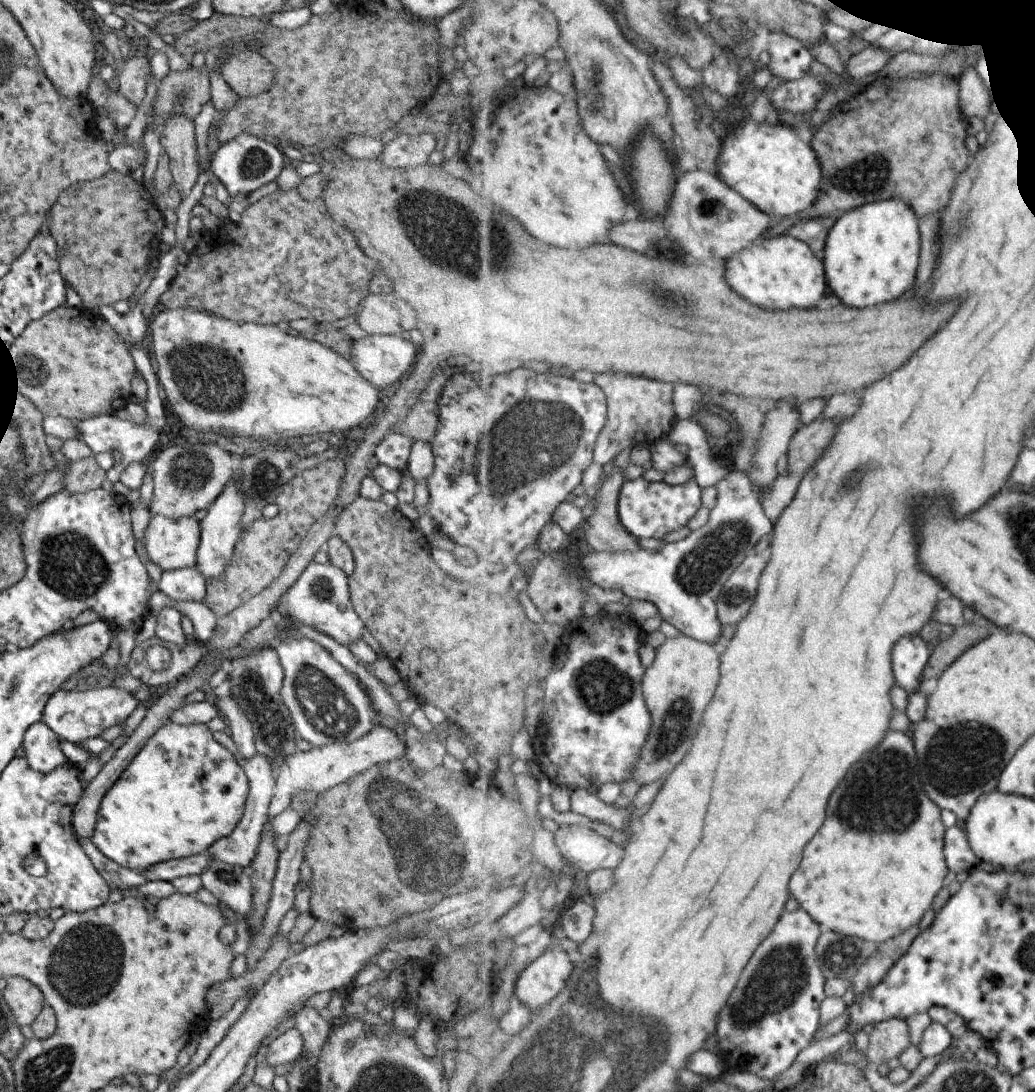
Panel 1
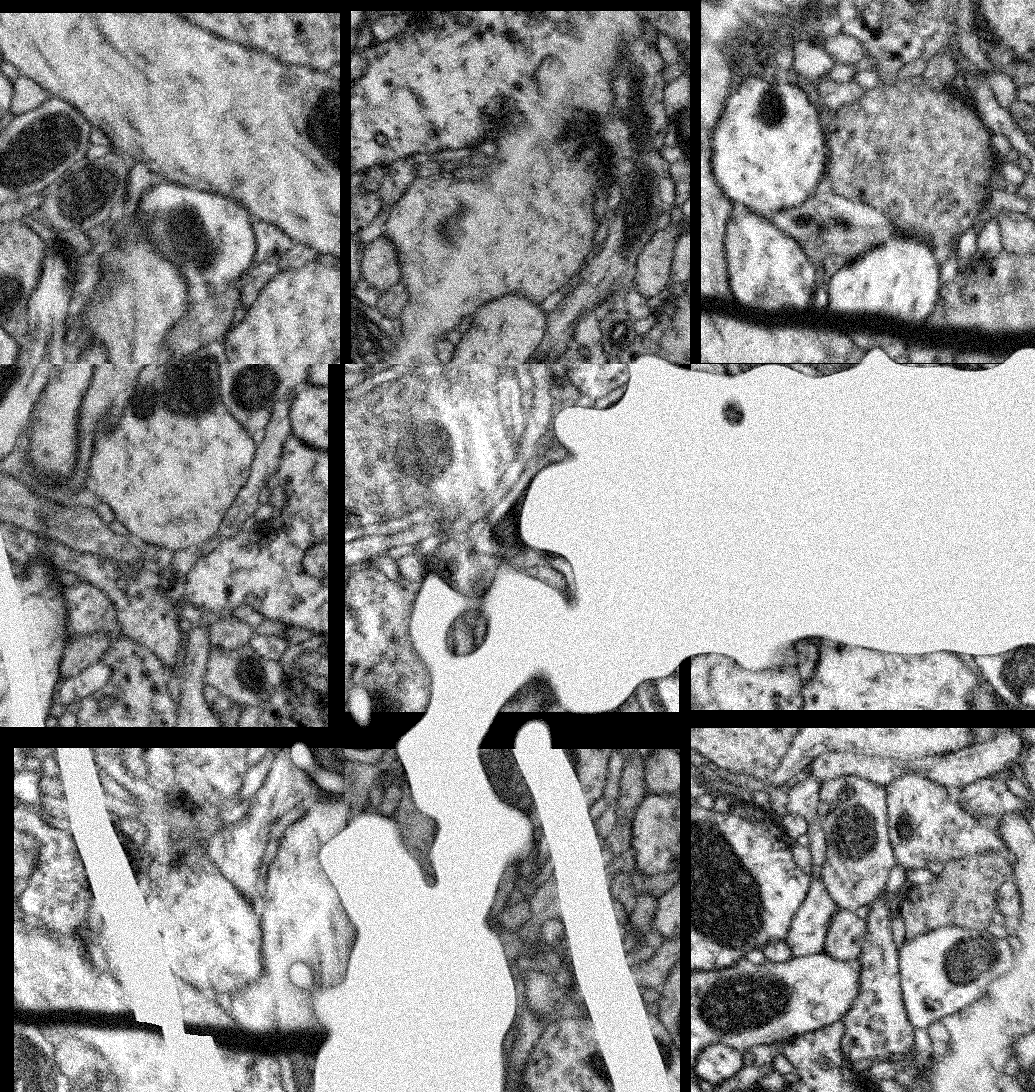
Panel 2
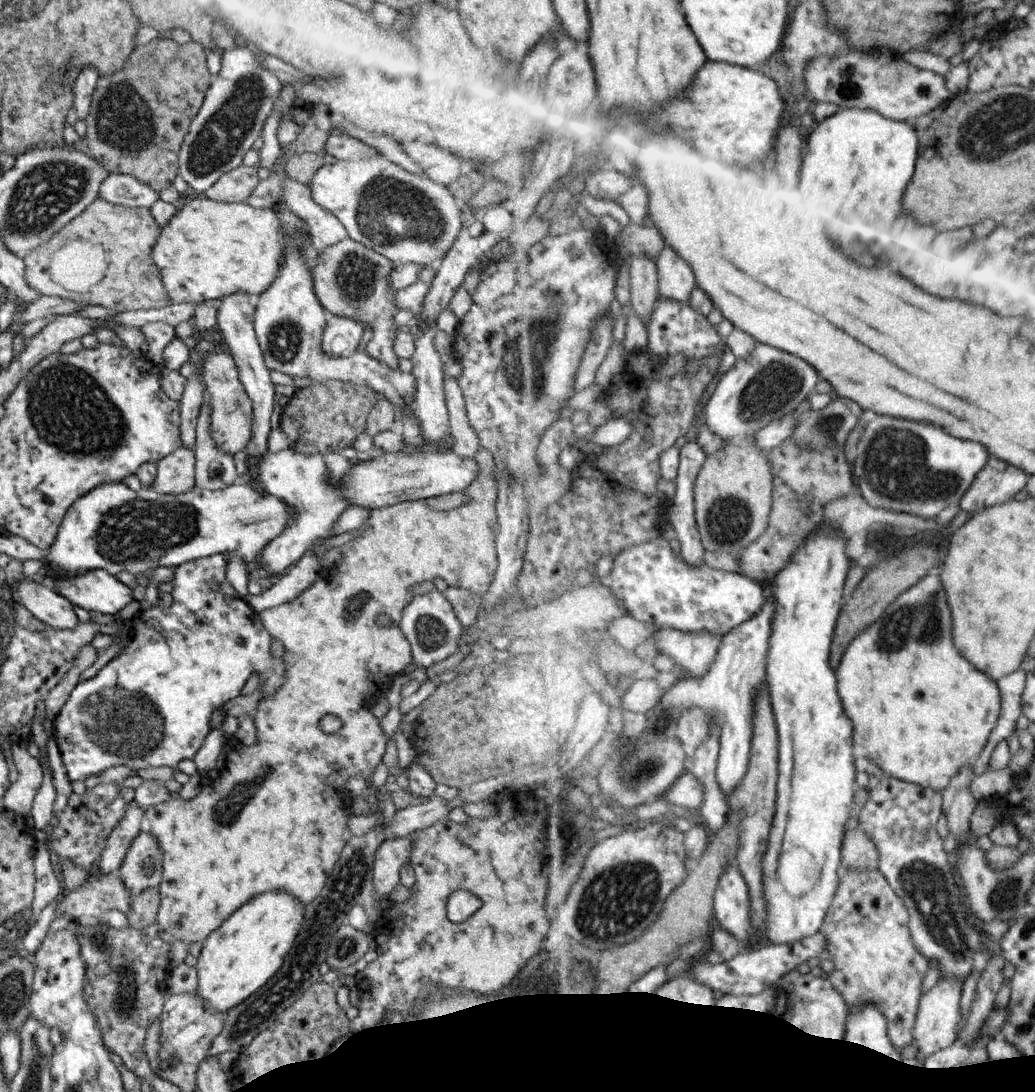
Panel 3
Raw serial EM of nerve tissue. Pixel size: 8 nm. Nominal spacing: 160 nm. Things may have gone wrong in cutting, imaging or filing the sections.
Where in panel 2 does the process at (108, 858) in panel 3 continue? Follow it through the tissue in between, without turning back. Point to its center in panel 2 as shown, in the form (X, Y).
(402, 171)

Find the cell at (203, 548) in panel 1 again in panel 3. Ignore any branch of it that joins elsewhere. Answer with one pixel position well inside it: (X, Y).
(289, 321)

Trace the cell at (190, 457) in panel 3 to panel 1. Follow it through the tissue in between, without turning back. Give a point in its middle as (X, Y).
(170, 544)

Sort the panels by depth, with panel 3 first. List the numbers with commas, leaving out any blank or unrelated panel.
3, 2, 1

